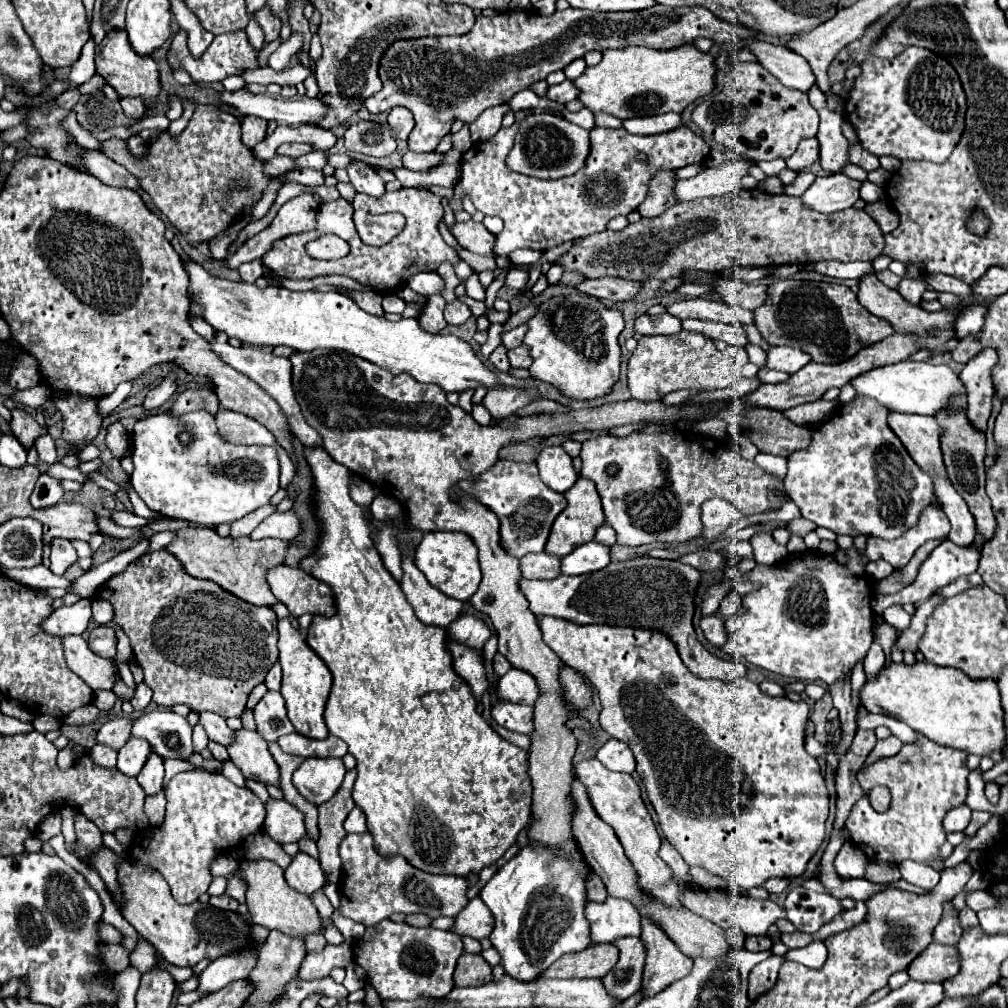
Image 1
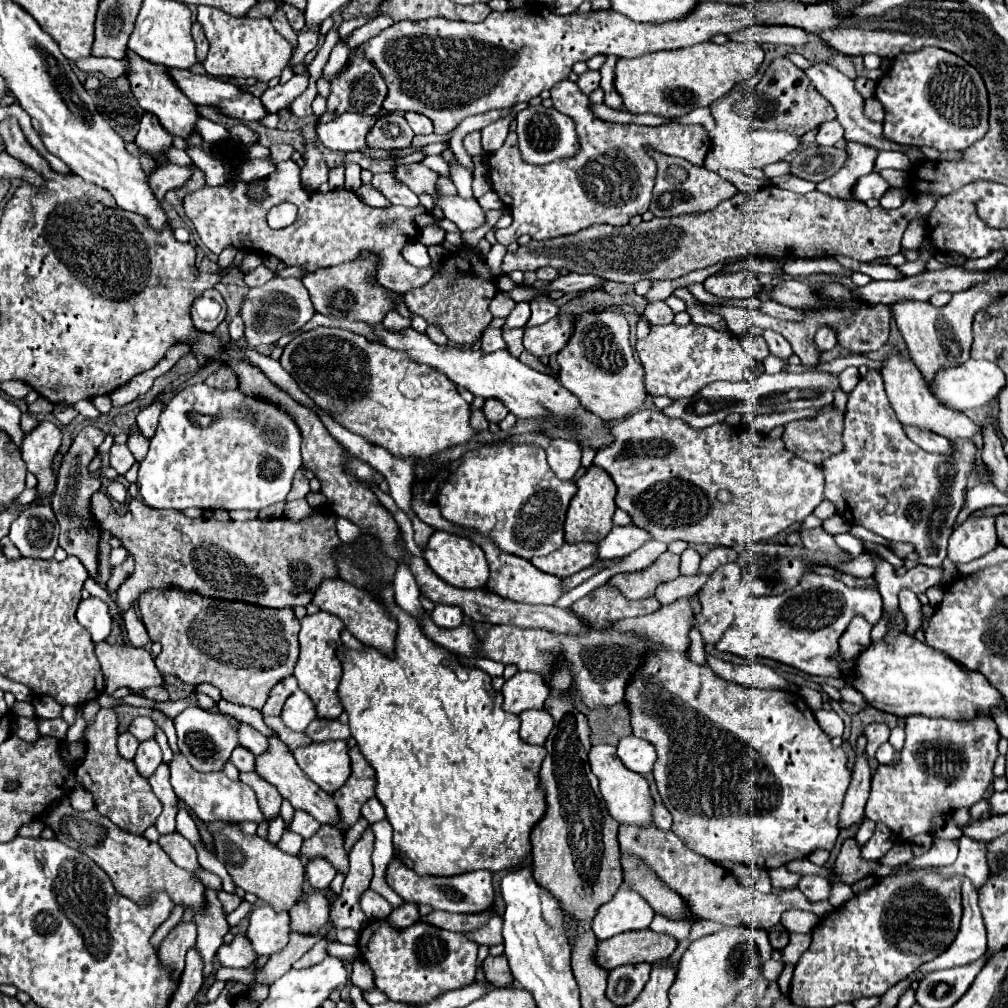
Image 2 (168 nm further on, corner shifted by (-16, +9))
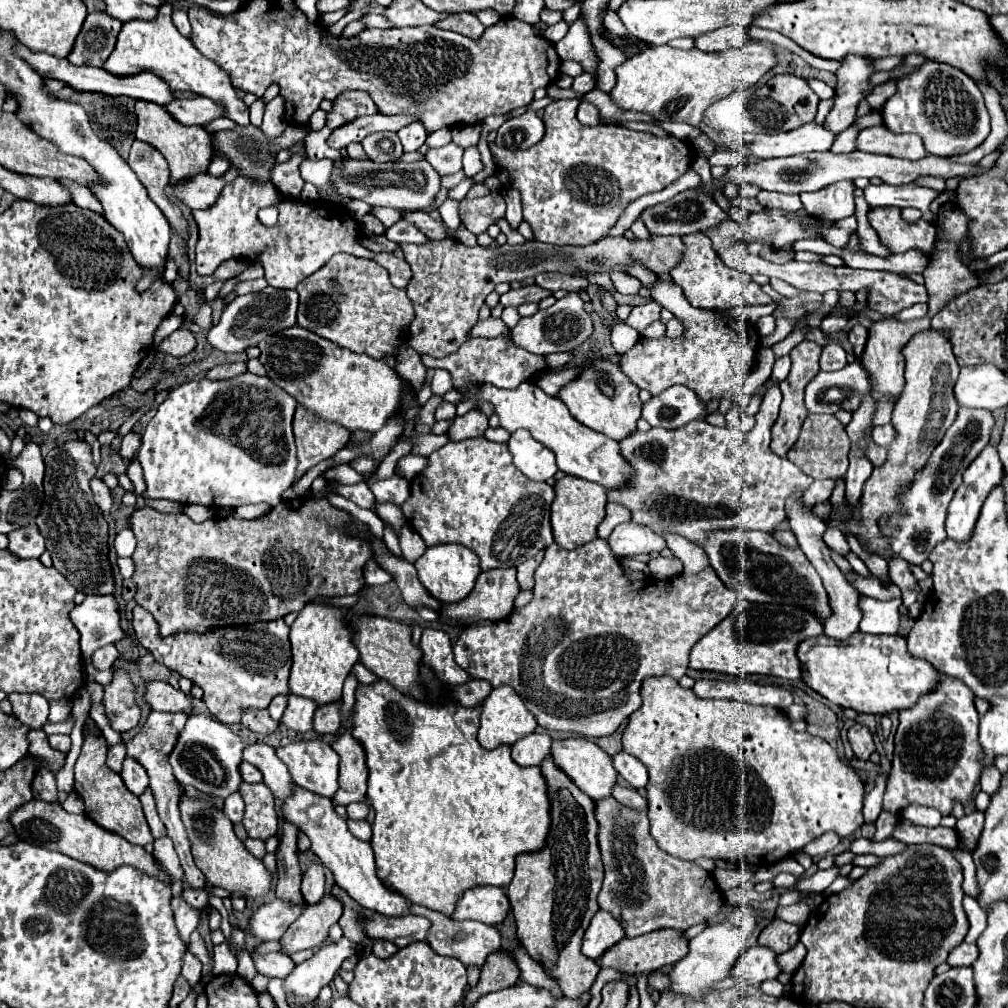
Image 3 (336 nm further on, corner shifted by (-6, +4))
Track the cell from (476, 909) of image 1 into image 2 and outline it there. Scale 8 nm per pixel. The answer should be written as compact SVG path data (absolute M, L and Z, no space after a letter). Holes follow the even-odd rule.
M494 910L484 912L480 916L470 916L470 914L450 914L450 912L430 912L428 916L420 916L420 920L424 920L424 924L432 924L436 928L444 928L450 932L468 932L478 928L480 924L484 924L490 914L494 914Z

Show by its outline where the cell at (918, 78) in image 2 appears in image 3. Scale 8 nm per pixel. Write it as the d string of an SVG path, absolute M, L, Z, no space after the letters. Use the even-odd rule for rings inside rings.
M926 61L916 71L896 79L896 93L882 105L884 127L892 133L916 133L932 155L962 155L984 143L990 115L978 85L960 69Z

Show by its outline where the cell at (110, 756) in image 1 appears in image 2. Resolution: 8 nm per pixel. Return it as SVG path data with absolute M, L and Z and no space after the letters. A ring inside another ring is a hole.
M130 732L120 734L120 738L118 738L118 752L120 752L126 760L132 760L134 754L136 754L136 750L138 750L138 744L140 744L140 742L138 742Z

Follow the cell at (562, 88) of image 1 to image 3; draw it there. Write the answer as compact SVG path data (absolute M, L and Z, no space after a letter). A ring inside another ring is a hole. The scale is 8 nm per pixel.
M582 73L582 75L578 75L578 77L574 79L574 85L572 85L572 89L574 89L576 93L580 93L580 95L592 91L592 87L594 87L594 79L590 77L590 73Z

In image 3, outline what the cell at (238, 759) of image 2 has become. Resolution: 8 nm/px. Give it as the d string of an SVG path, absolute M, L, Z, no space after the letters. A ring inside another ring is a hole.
M242 763L238 767L240 775L242 775L242 781L248 781L248 783L260 783L262 781L262 773L258 773L258 769L254 769L254 765L250 763Z

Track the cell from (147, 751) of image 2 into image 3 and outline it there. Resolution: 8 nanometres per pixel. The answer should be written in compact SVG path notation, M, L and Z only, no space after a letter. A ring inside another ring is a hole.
M126 757L124 759L124 767L120 771L122 779L124 779L124 785L134 793L134 795L142 795L142 789L148 787L148 777L146 777L146 769L142 769L142 765L132 759L132 757Z

